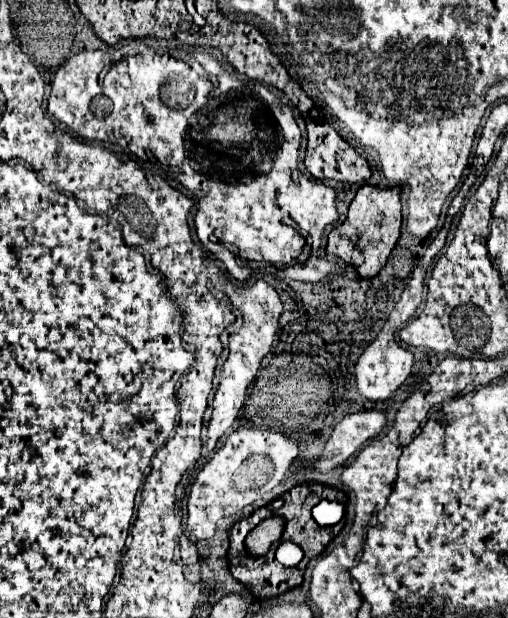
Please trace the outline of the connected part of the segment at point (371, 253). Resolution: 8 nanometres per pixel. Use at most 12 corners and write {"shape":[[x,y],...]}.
{"shape":[[364,184],[326,252],[376,276],[400,238],[400,188]]}

